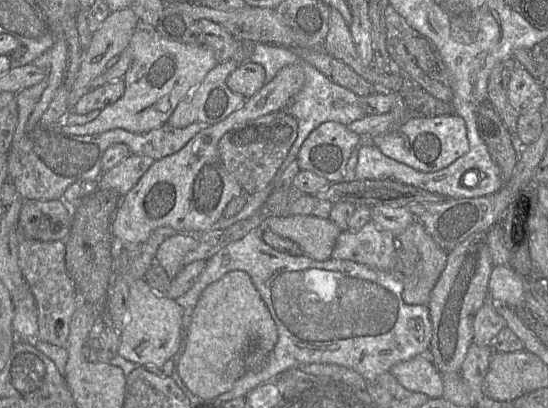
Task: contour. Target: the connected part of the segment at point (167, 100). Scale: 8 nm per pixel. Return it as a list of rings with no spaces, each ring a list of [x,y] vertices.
[[[139,24],[128,49],[132,62],[123,77],[125,90],[122,97],[101,110],[94,120],[83,125],[62,124],[69,135],[94,135],[113,129],[145,133],[165,124],[178,103],[190,94],[213,69],[216,61],[211,49],[205,45],[175,42],[160,35],[155,27]]]

